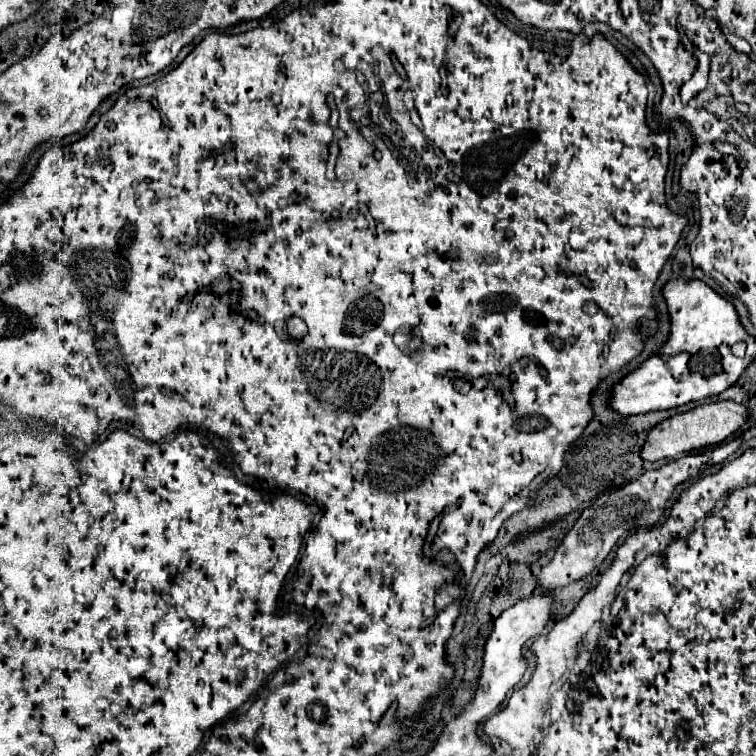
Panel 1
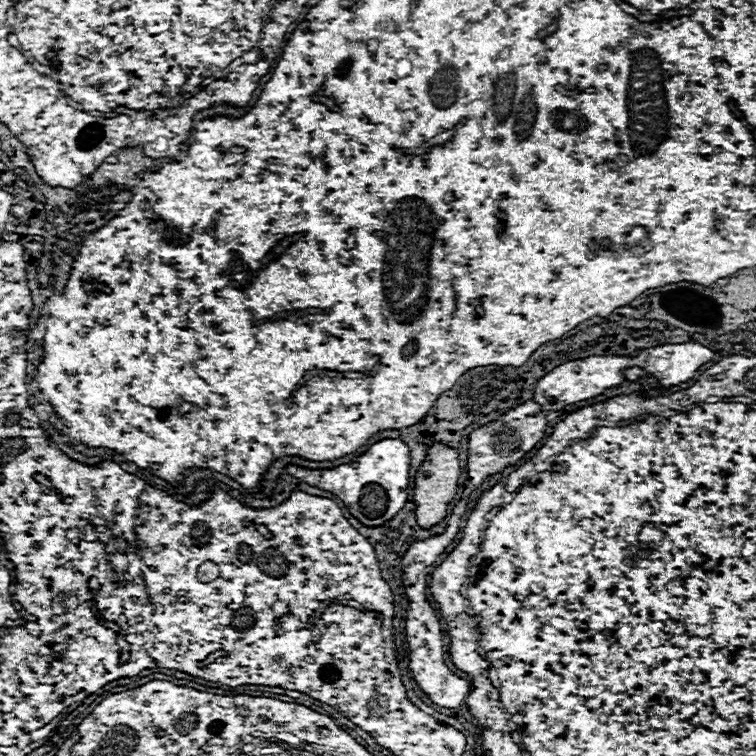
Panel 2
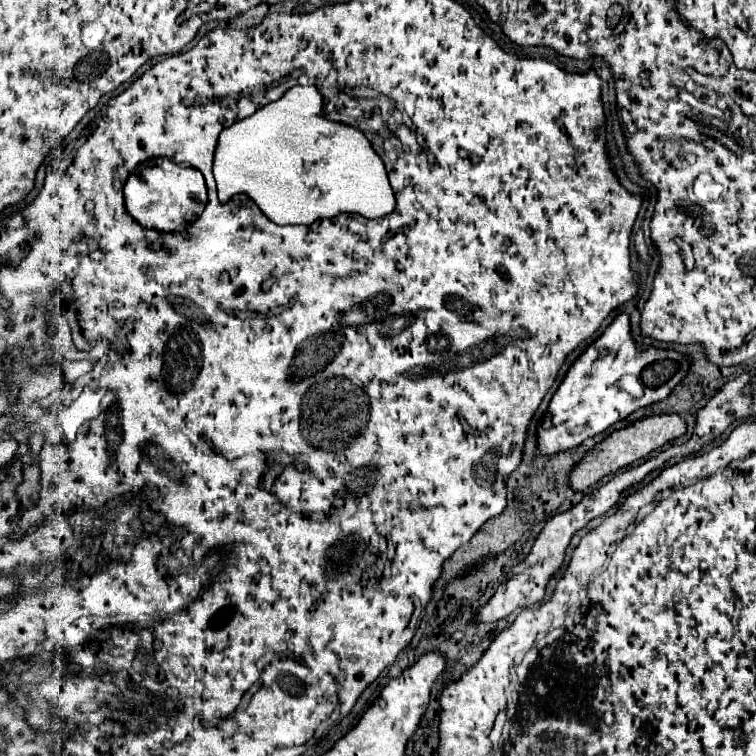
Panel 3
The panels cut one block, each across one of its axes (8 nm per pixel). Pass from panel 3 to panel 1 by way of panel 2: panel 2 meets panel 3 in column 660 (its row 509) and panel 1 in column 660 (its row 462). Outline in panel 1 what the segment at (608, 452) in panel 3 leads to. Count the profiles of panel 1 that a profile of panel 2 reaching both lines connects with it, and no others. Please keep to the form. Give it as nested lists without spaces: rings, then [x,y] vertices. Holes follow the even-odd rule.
[[[712,402],[712,404],[702,404],[696,406],[684,414],[674,414],[668,420],[662,420],[648,432],[646,442],[640,450],[640,458],[644,462],[656,462],[664,458],[678,458],[690,450],[700,450],[706,446],[714,446],[730,438],[742,424],[746,422],[746,406],[738,402]]]

